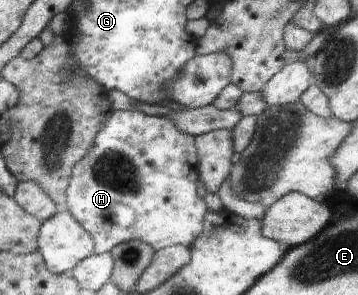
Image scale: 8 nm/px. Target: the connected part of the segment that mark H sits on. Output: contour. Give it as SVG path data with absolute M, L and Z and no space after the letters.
M112 110L102 129L95 135L93 147L88 151L86 157L74 167L70 185L67 187L66 209L94 237L96 254L109 252L121 243L132 240L143 241L156 250L168 246L190 247L191 243L202 233L202 221L204 221L206 213L206 205L204 205L202 197L198 195L198 162L195 136L180 131L172 118L151 116L137 110Z

